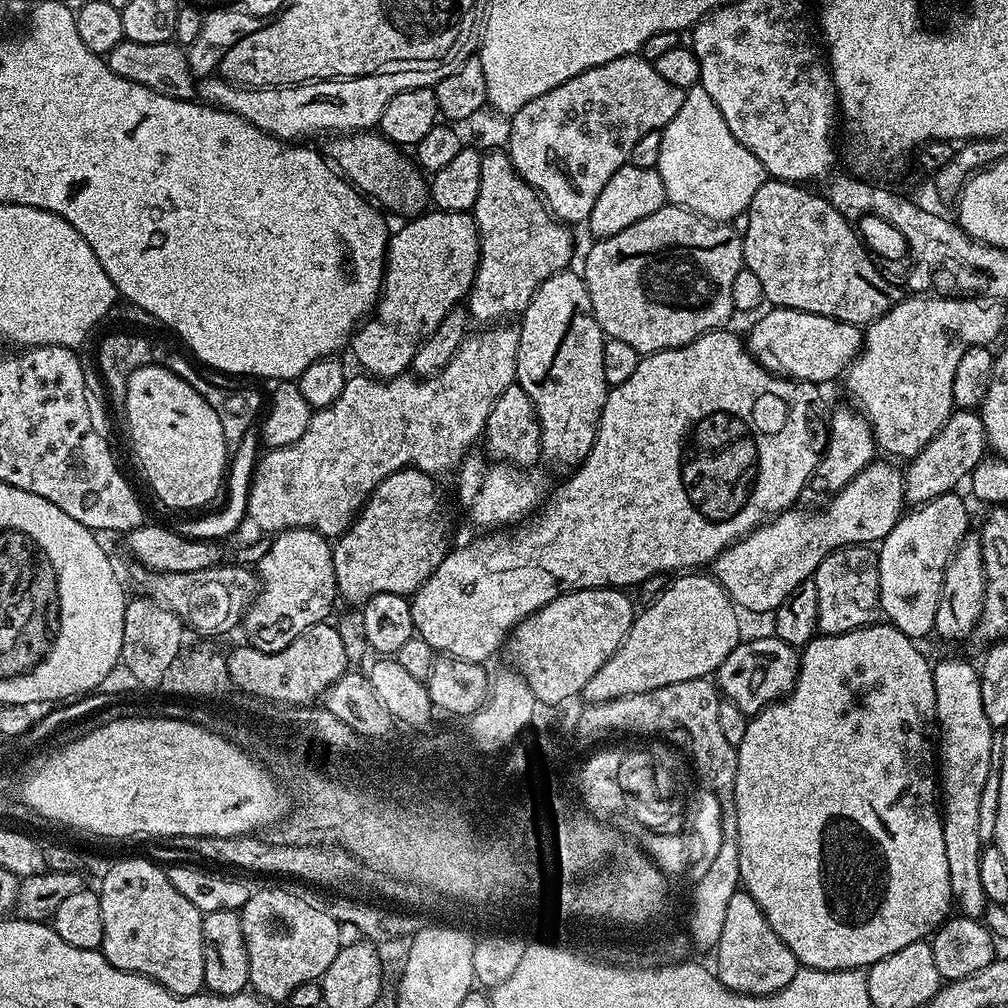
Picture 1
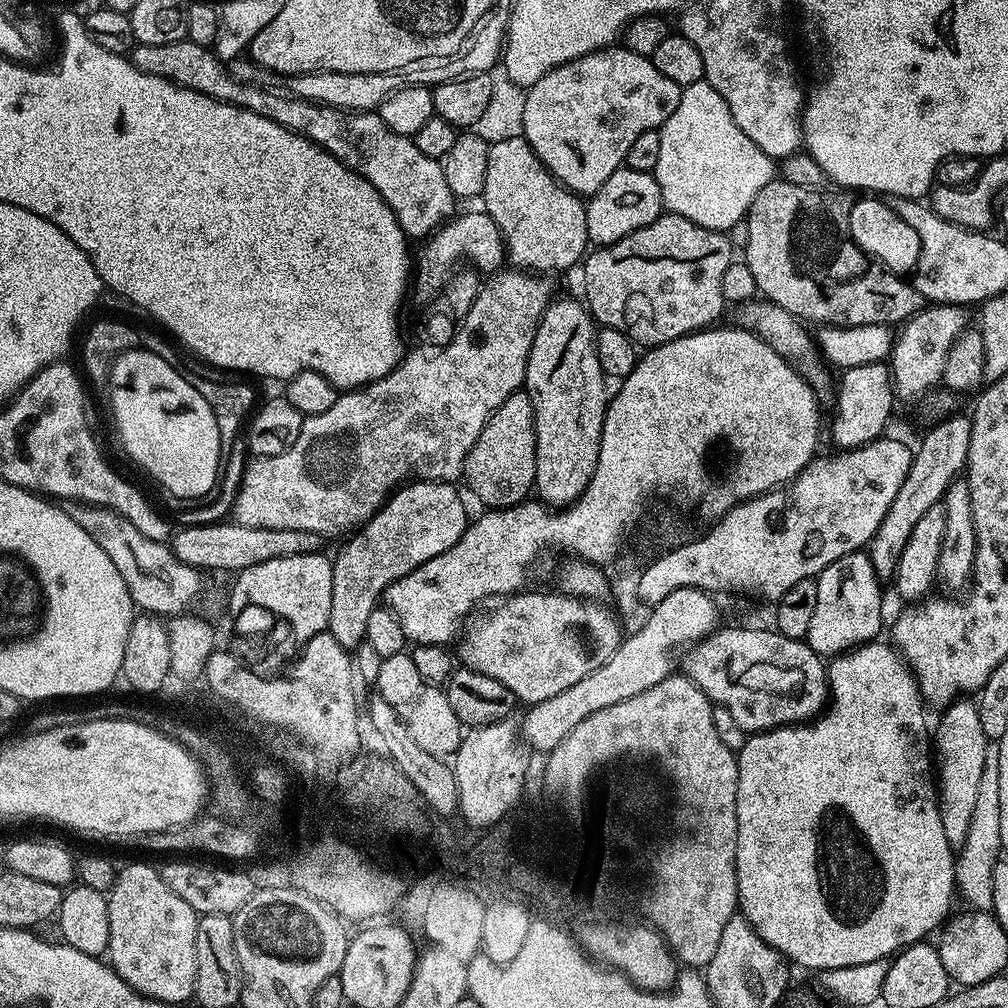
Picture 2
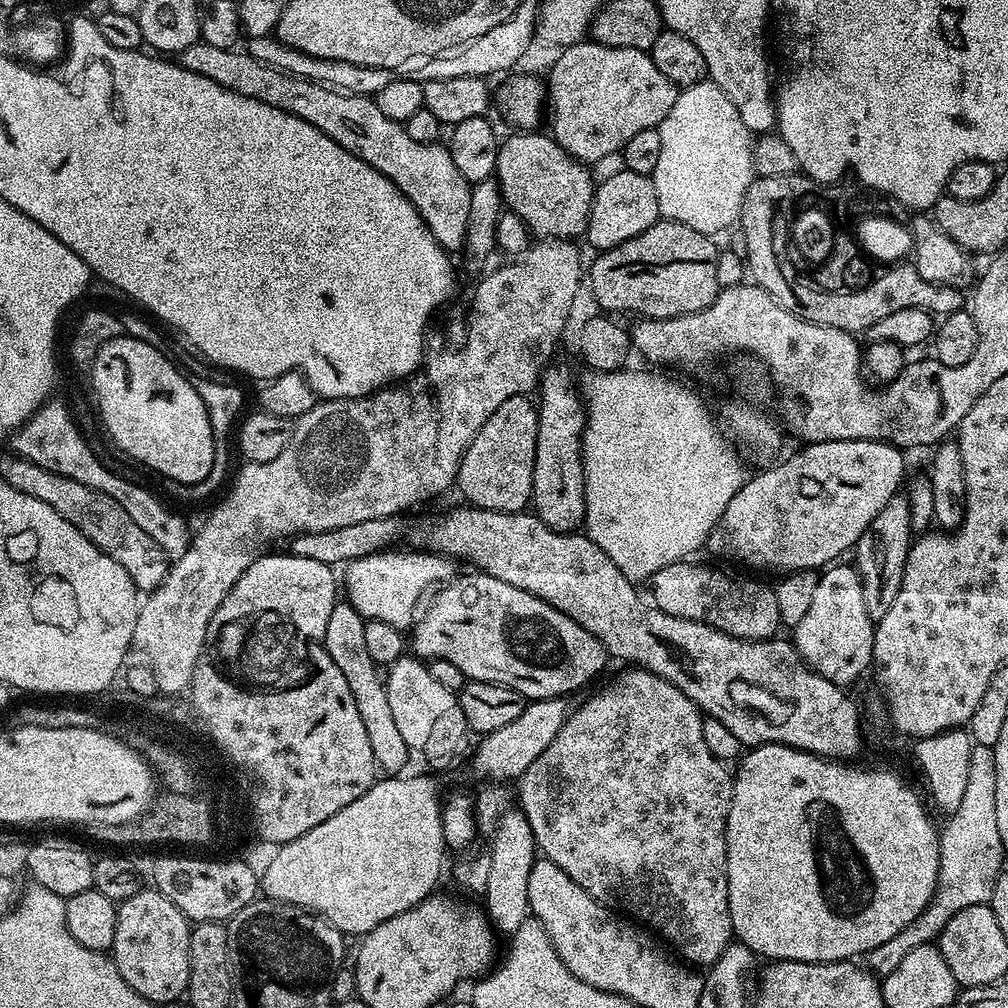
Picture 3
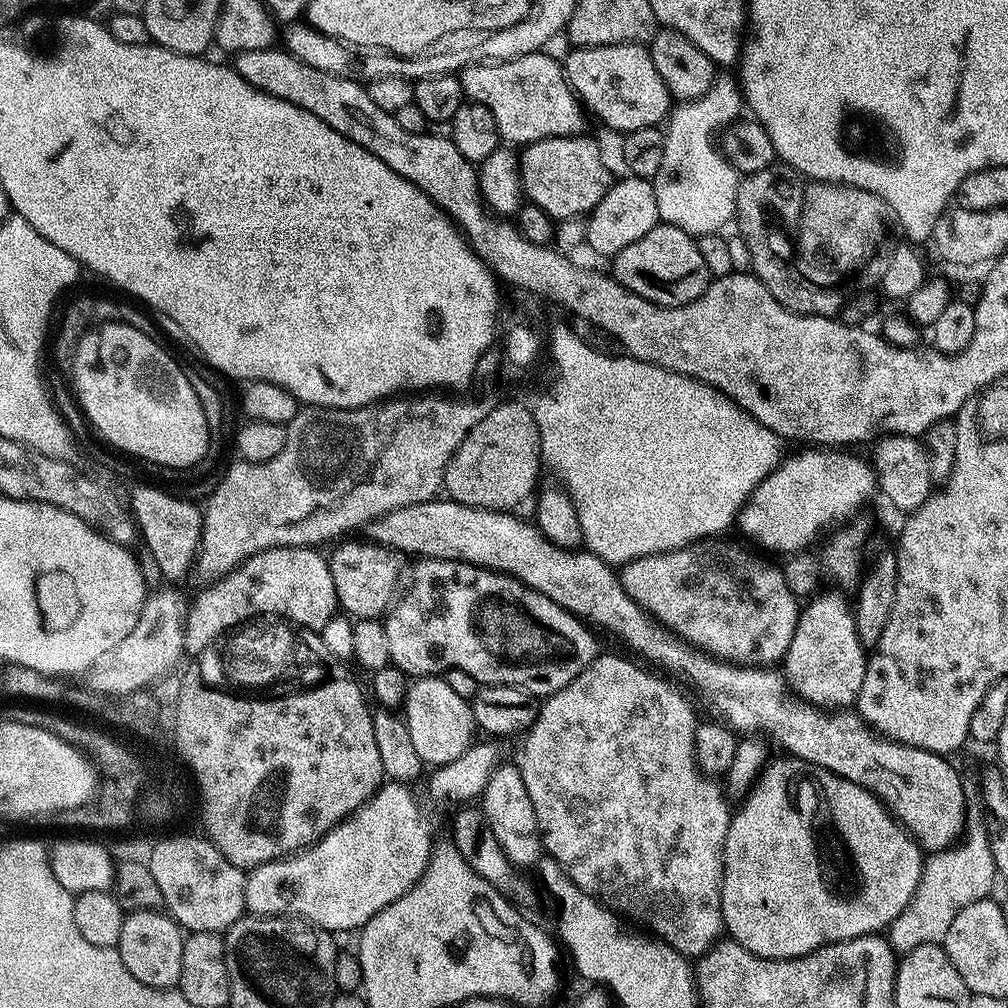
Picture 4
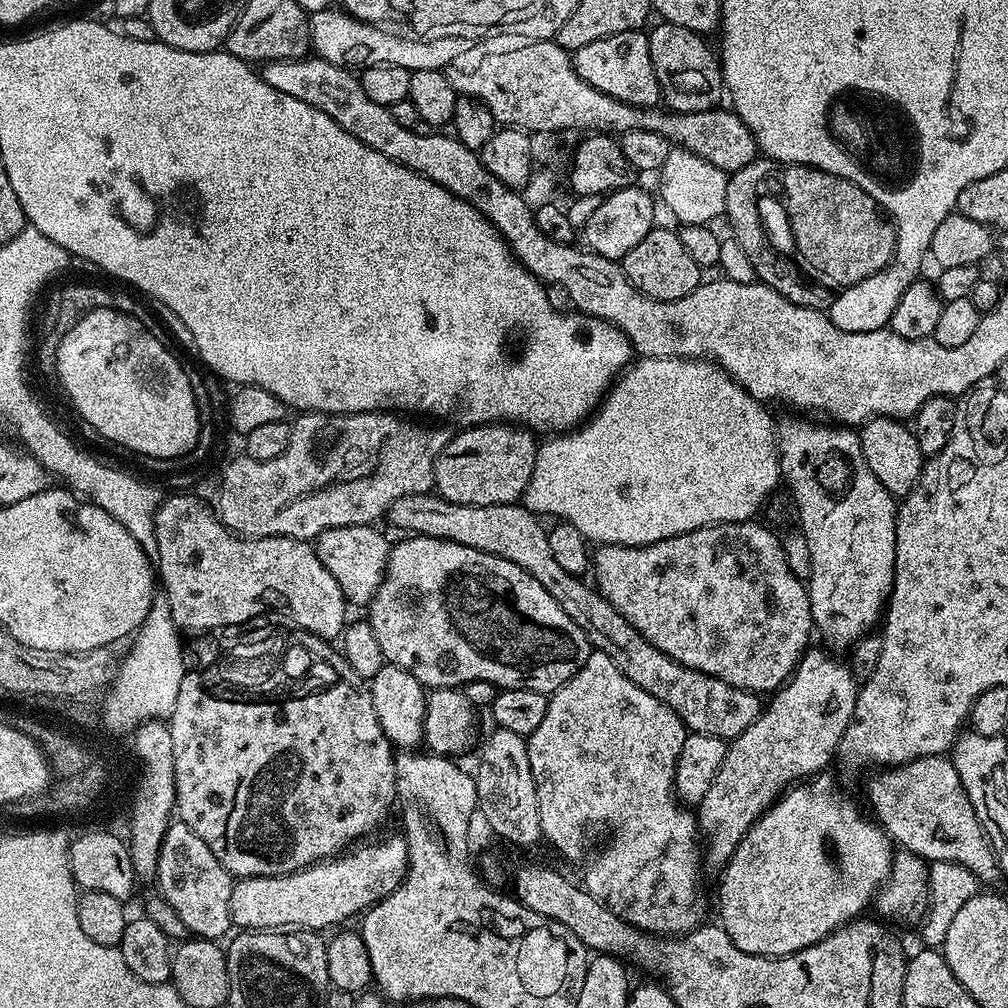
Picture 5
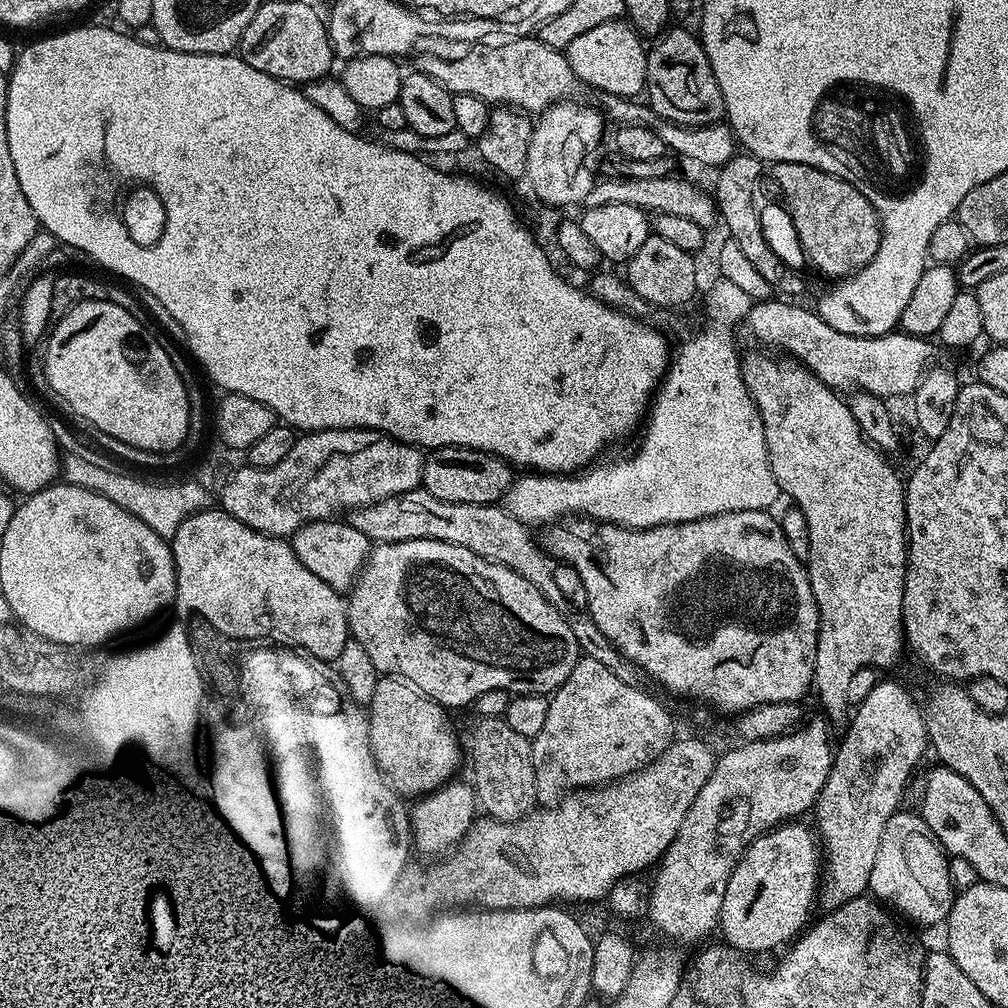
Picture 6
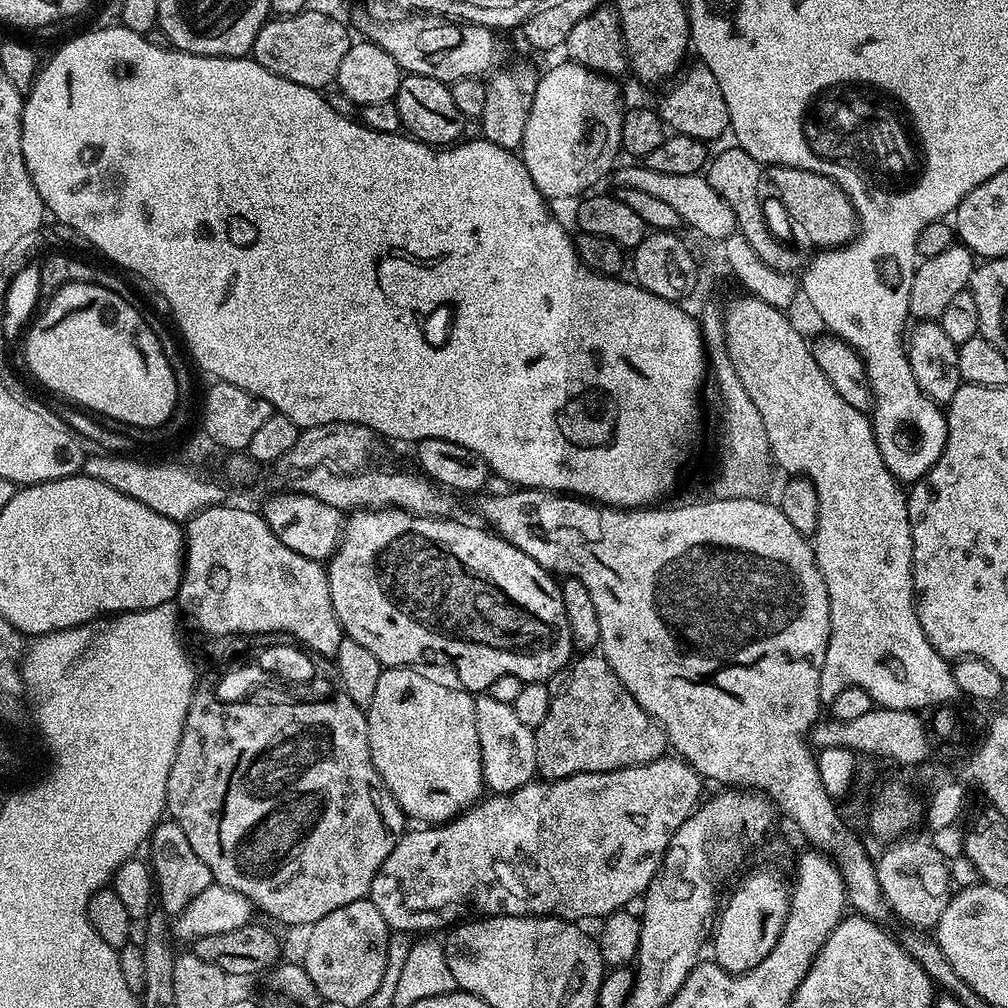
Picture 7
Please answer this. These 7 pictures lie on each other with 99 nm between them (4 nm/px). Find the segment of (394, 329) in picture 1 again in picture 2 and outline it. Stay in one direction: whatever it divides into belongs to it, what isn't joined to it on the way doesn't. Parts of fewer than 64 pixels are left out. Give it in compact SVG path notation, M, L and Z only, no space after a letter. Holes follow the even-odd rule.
M464 212L444 221L420 249L414 252L414 296L421 302L432 300L442 290L442 286L461 267L463 260L469 260L473 269L484 274L495 274L505 267L506 253L504 239L487 212Z

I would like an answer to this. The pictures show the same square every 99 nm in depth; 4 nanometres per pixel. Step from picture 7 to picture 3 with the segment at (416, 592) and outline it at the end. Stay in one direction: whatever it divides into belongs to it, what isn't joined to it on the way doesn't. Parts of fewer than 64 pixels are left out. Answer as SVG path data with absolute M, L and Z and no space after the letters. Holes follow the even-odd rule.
M460 574L447 581L431 597L432 605L428 609L425 607L415 621L410 632L410 648L420 660L445 660L458 666L468 680L501 684L522 694L529 701L555 696L571 697L571 692L590 683L603 670L606 661L604 648L598 638L578 626L574 618L566 618L566 614L534 598L534 594L518 590L518 586L510 586L510 582L498 582L498 578L483 574L472 575L476 576Z

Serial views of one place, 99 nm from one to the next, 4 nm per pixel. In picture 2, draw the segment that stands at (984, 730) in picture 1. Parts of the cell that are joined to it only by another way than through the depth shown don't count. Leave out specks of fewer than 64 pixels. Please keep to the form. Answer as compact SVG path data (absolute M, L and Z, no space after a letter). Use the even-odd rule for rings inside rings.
M957 698L943 709L940 725L934 728L934 776L938 781L938 799L942 814L942 830L946 830L946 838L959 846L966 838L966 830L970 830L970 817L974 814L974 801L978 798L978 782L982 779L982 765L986 758L986 746L989 740L982 734L982 724L978 719L975 703L968 698Z

